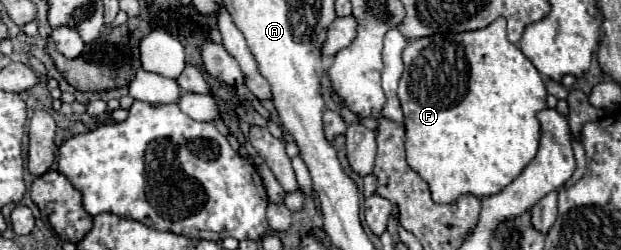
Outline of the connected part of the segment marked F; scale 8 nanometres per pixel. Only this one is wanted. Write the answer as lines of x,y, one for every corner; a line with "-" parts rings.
499,17
497,21
493,21
489,27
485,29
477,29
477,31
467,31
467,33
455,33
455,35
433,35
433,37
423,37
423,39
415,39
409,41
409,45
403,51
403,63
405,63
405,71
401,75
399,81
399,89
397,89
397,97
401,101
401,109
403,109
403,125
405,131
409,131
409,137
405,141
405,149
407,149
407,163
421,175
421,179
429,185
431,189
431,197
435,203
453,203
457,201
461,195
475,195
479,199
495,195
499,191
503,191
525,167
527,163
535,157
537,147
539,147
539,121
537,121
537,111
545,109
545,83
539,75
539,71
533,67
533,63
513,45
507,41
507,31
505,31
505,19

